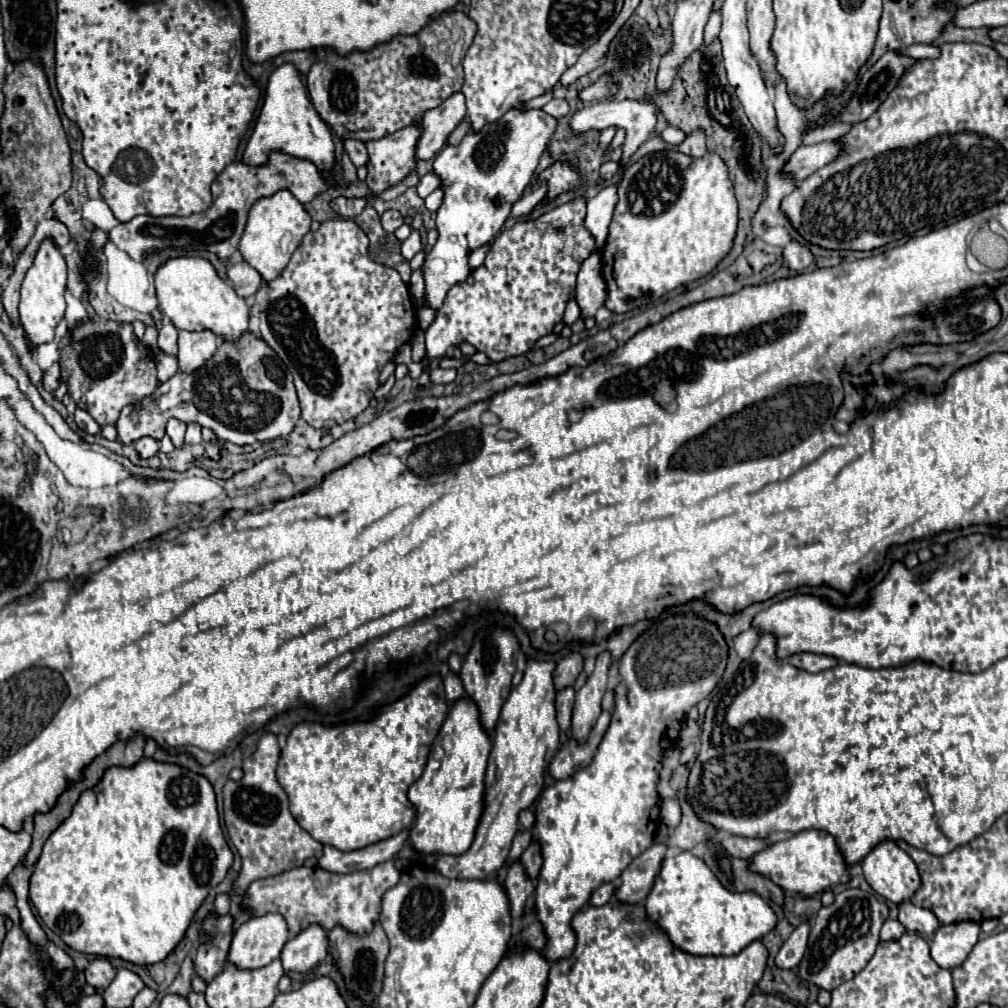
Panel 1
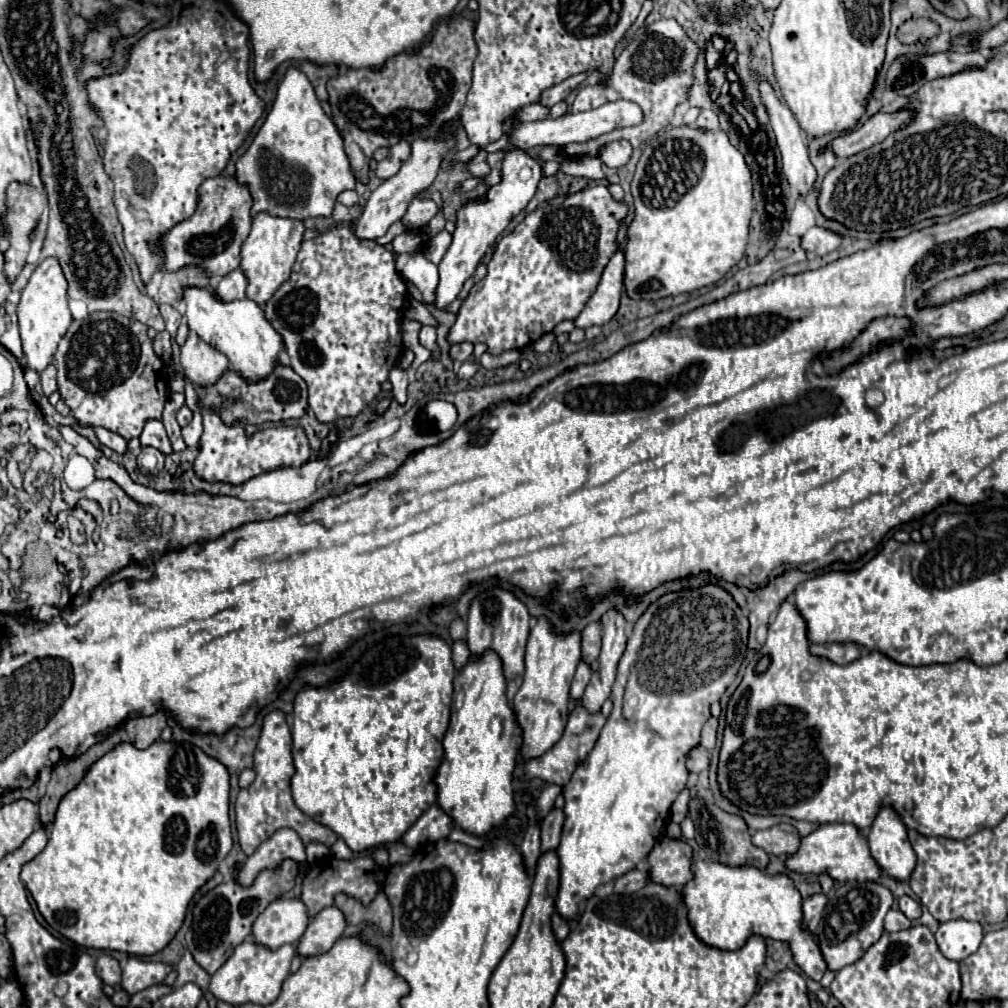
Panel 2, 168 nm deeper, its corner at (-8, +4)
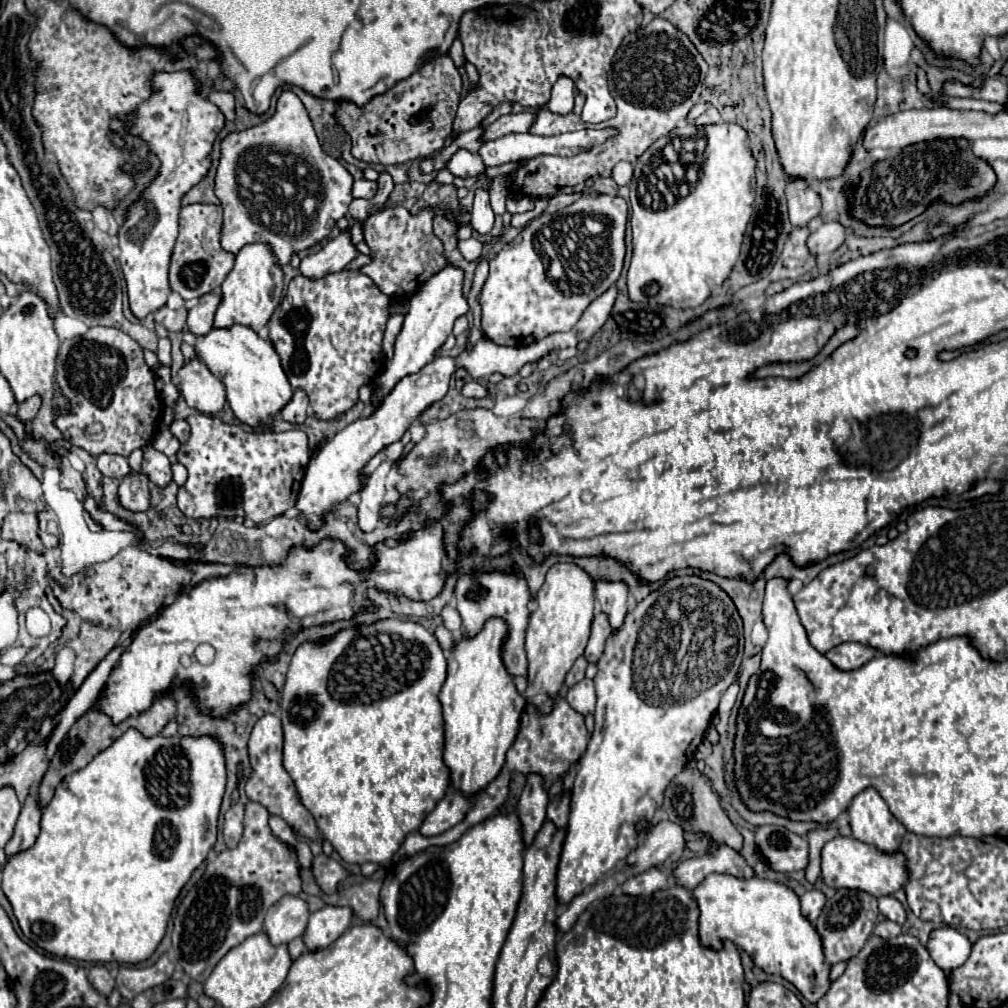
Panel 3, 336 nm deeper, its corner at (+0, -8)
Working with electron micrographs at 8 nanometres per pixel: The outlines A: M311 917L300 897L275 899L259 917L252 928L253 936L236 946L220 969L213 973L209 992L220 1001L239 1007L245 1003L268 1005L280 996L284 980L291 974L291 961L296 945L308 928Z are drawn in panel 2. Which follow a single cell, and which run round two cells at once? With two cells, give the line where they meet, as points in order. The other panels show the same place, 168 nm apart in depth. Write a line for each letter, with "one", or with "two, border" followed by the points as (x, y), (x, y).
A: two, border (252, 937), (269, 948), (276, 948), (284, 943), (293, 943), (295, 945)

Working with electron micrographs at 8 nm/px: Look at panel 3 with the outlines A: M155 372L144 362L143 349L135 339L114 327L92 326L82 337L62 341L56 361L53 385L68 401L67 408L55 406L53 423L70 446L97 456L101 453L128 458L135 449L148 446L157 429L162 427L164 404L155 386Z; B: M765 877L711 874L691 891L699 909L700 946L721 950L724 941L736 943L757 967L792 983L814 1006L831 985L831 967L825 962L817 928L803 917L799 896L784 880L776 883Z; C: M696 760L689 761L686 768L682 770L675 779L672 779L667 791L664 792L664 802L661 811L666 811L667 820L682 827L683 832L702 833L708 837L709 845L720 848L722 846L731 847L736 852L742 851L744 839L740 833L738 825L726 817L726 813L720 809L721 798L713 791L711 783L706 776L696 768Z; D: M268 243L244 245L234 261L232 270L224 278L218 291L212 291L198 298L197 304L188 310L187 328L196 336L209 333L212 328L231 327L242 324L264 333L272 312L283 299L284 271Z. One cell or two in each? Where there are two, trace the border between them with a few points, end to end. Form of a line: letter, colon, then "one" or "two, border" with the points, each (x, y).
A: one
B: one
C: one
D: two, border (218, 290), (221, 294), (221, 300), (213, 317), (214, 327)

